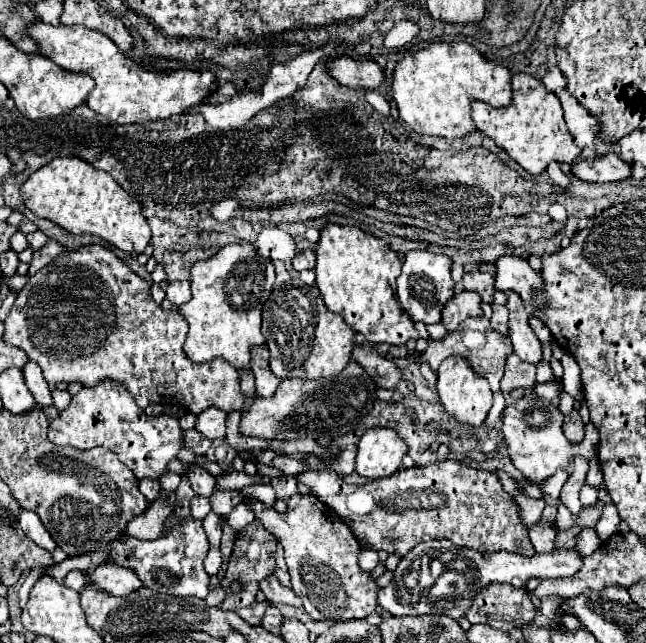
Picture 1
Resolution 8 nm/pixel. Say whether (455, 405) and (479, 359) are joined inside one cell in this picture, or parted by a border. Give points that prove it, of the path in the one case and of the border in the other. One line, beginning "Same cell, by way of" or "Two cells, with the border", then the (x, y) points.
Two cells, with the border (450, 357), (462, 356), (462, 358), (465, 358), (478, 376), (486, 378), (493, 394)

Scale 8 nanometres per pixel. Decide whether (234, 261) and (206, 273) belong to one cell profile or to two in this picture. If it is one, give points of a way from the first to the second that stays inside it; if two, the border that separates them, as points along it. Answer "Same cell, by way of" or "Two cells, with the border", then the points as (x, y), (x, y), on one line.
Same cell, by way of (220, 268)

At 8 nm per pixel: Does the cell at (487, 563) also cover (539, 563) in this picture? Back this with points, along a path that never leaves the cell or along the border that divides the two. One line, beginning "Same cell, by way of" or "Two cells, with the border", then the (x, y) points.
Same cell, by way of (534, 567)

